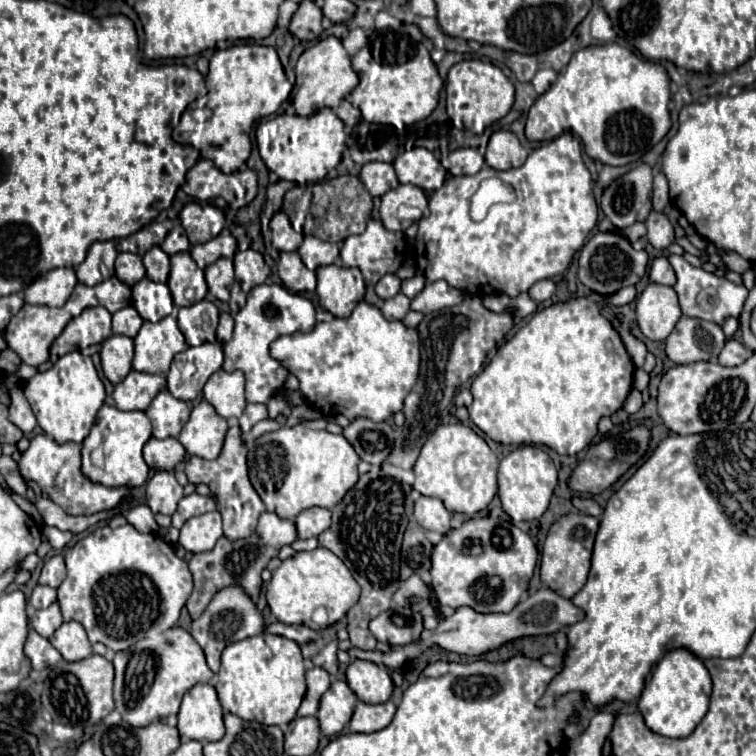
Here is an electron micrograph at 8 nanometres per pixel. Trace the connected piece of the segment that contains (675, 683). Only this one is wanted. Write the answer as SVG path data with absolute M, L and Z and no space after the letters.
M680 647L668 651L658 661L648 685L640 695L638 711L644 715L646 725L652 731L664 737L688 737L706 715L710 693L712 693L712 679L704 661L696 657L692 651Z

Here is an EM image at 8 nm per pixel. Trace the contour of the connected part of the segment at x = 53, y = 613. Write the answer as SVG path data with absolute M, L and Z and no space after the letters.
M52 603L50 607L36 611L36 615L32 619L32 627L38 633L42 633L42 637L50 637L60 625L62 625L62 613L60 613L58 603Z

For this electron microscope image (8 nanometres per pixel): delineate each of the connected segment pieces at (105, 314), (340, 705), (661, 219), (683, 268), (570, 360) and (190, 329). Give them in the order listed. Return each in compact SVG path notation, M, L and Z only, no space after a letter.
M88 307L74 317L52 345L52 357L62 357L76 349L98 345L112 335L110 311L106 307Z
M334 681L330 689L322 695L320 699L320 709L318 709L318 721L320 721L320 731L326 737L334 737L342 733L342 729L348 725L354 705L358 703L358 697L352 693L348 683L344 681Z
M652 211L650 217L646 219L646 227L648 227L648 241L654 249L666 249L674 241L674 227L664 213Z
M670 255L668 261L672 263L674 271L676 271L676 293L680 299L680 307L682 313L688 317L700 317L706 321L714 321L718 325L724 323L724 317L738 317L742 313L744 301L748 297L748 289L744 285L736 285L728 279L720 279L714 273L704 271L702 267L692 267L682 255Z
M568 299L534 313L530 323L496 351L472 381L470 391L474 391L474 401L468 413L474 425L492 441L504 445L546 445L560 455L578 455L596 437L600 417L612 415L622 407L632 389L632 375L634 363L618 331L600 313L600 307L592 299Z
M198 301L188 307L178 307L178 327L186 337L186 343L196 347L206 341L216 341L218 327L218 307L212 301Z

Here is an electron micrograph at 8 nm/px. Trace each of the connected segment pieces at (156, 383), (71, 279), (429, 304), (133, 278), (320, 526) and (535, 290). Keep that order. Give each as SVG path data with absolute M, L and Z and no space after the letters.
M130 371L130 375L114 387L112 399L114 405L122 411L146 411L152 399L166 387L164 375L152 375L152 373L140 373Z
M52 269L50 273L42 275L26 287L24 301L30 305L64 305L66 297L70 297L76 283L78 279L74 269Z
M434 281L434 283L426 283L426 287L422 289L422 293L418 293L412 299L412 311L420 311L420 313L432 313L444 307L452 307L458 305L462 301L464 293L460 289L450 287L446 281Z
M118 253L116 257L116 277L126 285L136 285L146 277L146 269L142 265L142 257L134 253Z
M310 507L304 509L298 517L296 517L296 531L298 531L298 539L310 539L320 535L322 531L326 531L330 527L330 511L322 509L322 507Z
M544 279L544 281L536 281L536 283L528 289L528 295L530 295L530 297L536 297L536 301L542 303L542 301L550 299L554 291L556 291L554 281L552 281L552 279Z

